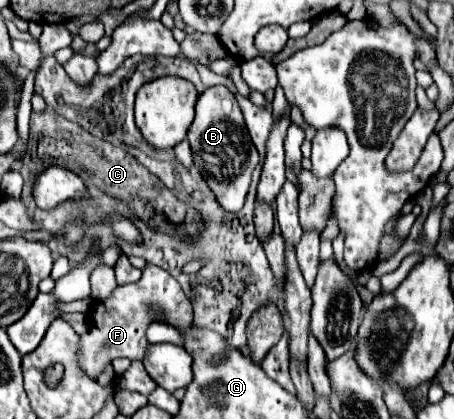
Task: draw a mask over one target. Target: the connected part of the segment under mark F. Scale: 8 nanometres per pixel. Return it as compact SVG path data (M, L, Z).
M149 264L145 266L145 272L139 282L127 284L127 286L117 286L115 292L105 300L105 302L95 302L93 304L93 326L87 334L81 336L81 366L83 370L91 376L97 378L103 368L119 356L131 358L131 360L143 360L149 342L145 338L147 326L163 316L167 322L177 324L187 328L193 320L193 308L185 292L181 290L179 282L165 272L163 268Z

